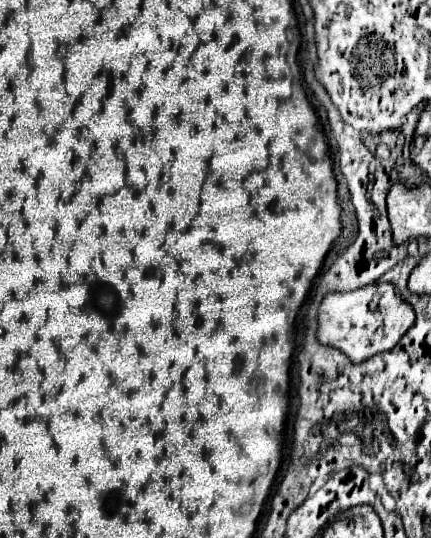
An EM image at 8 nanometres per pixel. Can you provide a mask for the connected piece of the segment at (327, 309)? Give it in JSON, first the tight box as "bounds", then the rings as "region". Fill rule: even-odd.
{"bounds":[318,284,414,362],"region":[[[372,284],[350,292],[330,292],[320,304],[318,340],[344,352],[352,362],[366,362],[368,358],[394,348],[400,338],[414,324],[412,306],[402,300],[392,284]]]}

